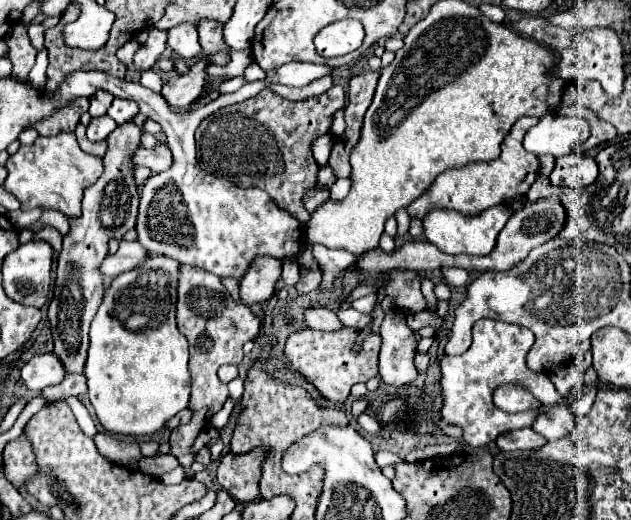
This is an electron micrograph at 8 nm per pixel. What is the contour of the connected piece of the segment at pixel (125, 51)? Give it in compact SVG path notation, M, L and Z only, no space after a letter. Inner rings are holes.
M128 40L124 46L120 46L120 50L116 52L116 56L120 58L120 62L124 62L126 66L130 66L132 64L132 56L134 56L134 52L136 52L138 46L140 44L136 40Z

